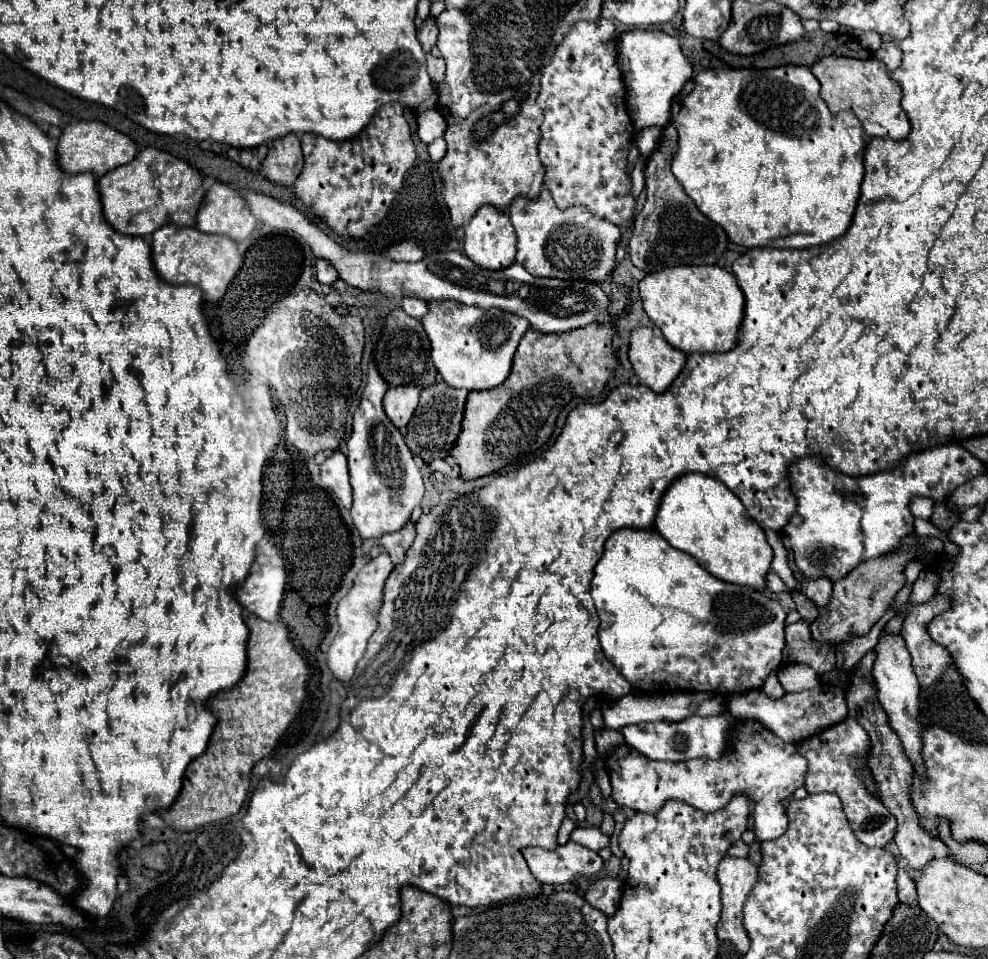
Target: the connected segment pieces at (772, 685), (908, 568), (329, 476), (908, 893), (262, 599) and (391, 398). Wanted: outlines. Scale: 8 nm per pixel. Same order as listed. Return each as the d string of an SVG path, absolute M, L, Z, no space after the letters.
M778 669L770 673L770 677L768 677L768 681L764 683L762 691L764 691L768 697L782 697L782 695L784 695L784 689L782 689L782 685L780 685L780 681L778 681Z
M908 561L908 563L904 565L904 577L906 577L906 585L914 585L914 583L916 583L920 569L922 569L920 561Z
M336 451L332 457L324 461L320 467L320 477L322 487L332 492L334 497L338 497L339 502L350 509L352 505L352 487L348 481L348 465L344 453Z
M898 869L898 899L906 905L916 905L916 889L912 887L912 877L904 869Z
M258 567L234 591L238 603L264 621L280 621L280 603L286 589L286 569Z
M400 385L396 389L386 391L384 411L398 429L404 429L412 419L412 413L418 405L418 397L420 397L420 389L416 385Z

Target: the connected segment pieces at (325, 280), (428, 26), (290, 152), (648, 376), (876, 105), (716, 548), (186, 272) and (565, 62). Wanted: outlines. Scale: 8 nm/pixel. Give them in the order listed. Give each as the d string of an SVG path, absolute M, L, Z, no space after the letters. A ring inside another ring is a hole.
M324 259L316 261L316 277L322 285L334 285L338 281L338 273L336 269L332 269L332 265L328 265Z
M428 17L422 27L420 27L420 43L422 43L422 49L424 53L430 53L432 47L436 45L436 37L438 37L438 27L436 27L436 21L432 17Z
M288 133L270 141L270 151L264 159L262 175L278 185L294 185L304 165L300 137L296 133Z
M648 327L632 331L628 359L640 383L650 387L654 393L664 393L686 363L684 353L668 345L664 337L656 337Z
M822 57L812 67L814 77L820 81L820 97L826 101L832 113L852 111L860 119L868 137L890 137L904 139L910 133L910 121L900 105L902 91L888 77L886 65L872 59L850 59L850 57Z
M684 473L678 477L660 499L654 527L672 547L694 557L714 577L756 589L766 587L764 575L770 571L772 547L762 527L744 513L740 499L720 479L704 473Z
M164 225L152 235L152 259L158 275L176 285L196 285L204 291L206 301L220 301L226 293L230 281L242 267L242 253L238 245L228 235L204 233L196 227Z
M600 17L598 23L580 21L576 23L564 43L552 55L550 65L542 73L542 89L538 95L538 105L544 111L540 159L546 167L544 185L550 189L556 205L566 209L570 205L584 205L592 213L606 217L608 221L620 225L622 233L632 223L632 213L636 201L630 195L632 181L626 173L628 151L634 139L632 121L624 105L624 81L620 69L616 67L616 33L614 23Z

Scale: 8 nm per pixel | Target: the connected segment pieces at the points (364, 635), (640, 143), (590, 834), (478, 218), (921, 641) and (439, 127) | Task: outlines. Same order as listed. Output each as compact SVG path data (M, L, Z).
M382 551L378 557L370 559L370 563L366 563L360 569L358 577L354 579L352 589L338 603L336 615L338 615L340 631L334 637L334 641L330 643L330 647L328 647L326 661L328 661L328 667L334 673L334 677L340 679L340 681L350 681L352 679L354 669L356 669L356 663L360 661L360 657L362 657L362 653L366 649L366 641L376 631L376 609L380 607L382 589L384 589L384 583L386 583L386 579L388 579L388 575L390 575L392 569L394 569L394 565L392 565L388 553Z
M652 127L652 129L642 129L636 139L634 145L640 151L640 157L648 157L648 153L656 147L656 137L660 137L660 127Z
M576 827L576 829L570 833L570 839L578 841L578 843L582 843L582 845L586 845L586 847L592 845L592 849L596 849L596 851L600 851L602 847L606 847L606 835L604 835L598 827L588 827L588 829Z
M482 205L472 221L464 227L464 253L484 269L498 271L512 265L516 255L516 231L510 223L510 217L492 205Z
M936 595L924 605L904 605L902 611L908 609L910 615L902 625L902 637L908 645L908 651L912 653L912 665L918 675L918 681L922 687L928 687L936 683L944 671L952 665L950 653L946 653L944 647L940 647L936 641L928 637L926 623L936 615L948 609L948 597Z
M428 109L418 115L418 131L416 133L418 133L420 141L432 143L434 139L444 135L444 129L446 129L446 121L436 109Z

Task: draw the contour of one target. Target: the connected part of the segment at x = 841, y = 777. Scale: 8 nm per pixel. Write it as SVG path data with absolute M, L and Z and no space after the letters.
M848 717L842 723L832 725L822 733L798 743L798 751L808 759L808 765L810 765L806 775L806 785L804 785L806 791L838 795L856 839L868 847L886 847L894 839L896 817L892 817L892 813L884 809L878 797L868 797L868 793L864 793L864 789L856 785L856 775L852 773L852 767L850 767L852 755L864 757L868 753L868 735L864 733L864 729L860 729L858 721L852 721L852 717Z

